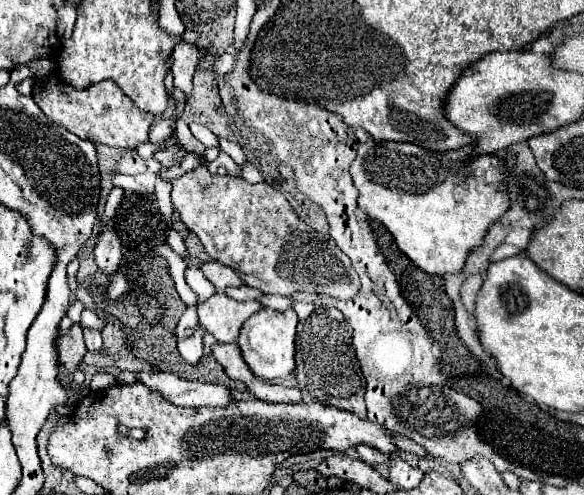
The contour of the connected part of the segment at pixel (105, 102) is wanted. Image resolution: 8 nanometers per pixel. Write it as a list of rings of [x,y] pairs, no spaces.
[[[51,70],[47,76],[35,76],[33,78],[33,100],[43,110],[43,114],[53,120],[55,124],[61,124],[65,130],[77,134],[83,140],[89,140],[93,144],[105,144],[113,148],[129,148],[135,150],[139,144],[149,140],[149,132],[153,126],[153,114],[139,110],[129,96],[123,94],[123,90],[111,82],[103,80],[97,84],[91,84],[87,88],[75,88],[67,84],[59,70]]]

